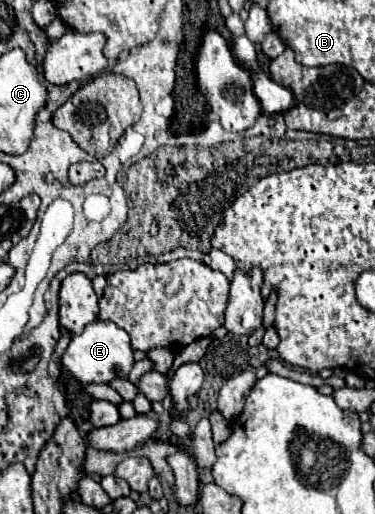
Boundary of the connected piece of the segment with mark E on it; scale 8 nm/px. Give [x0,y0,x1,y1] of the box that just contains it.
[61,318,135,384]

